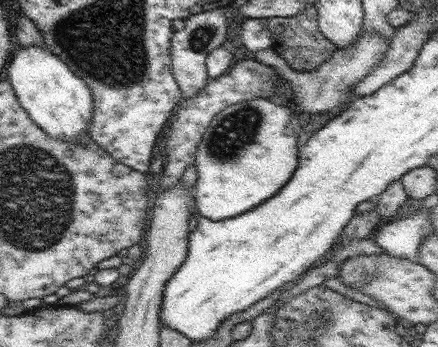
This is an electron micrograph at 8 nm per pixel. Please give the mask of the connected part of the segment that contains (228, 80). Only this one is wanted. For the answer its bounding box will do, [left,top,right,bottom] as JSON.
[156,60,283,198]

